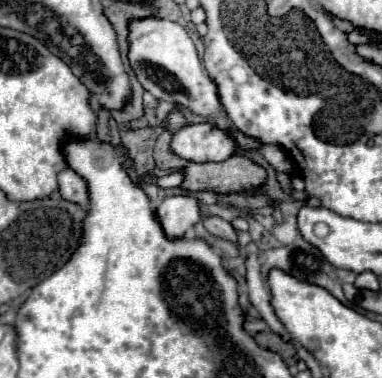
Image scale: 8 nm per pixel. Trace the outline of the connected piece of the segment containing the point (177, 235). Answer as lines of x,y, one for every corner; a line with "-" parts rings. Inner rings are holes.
167,197
157,207
157,221
167,239
183,239
185,233
201,219
199,203
193,197

